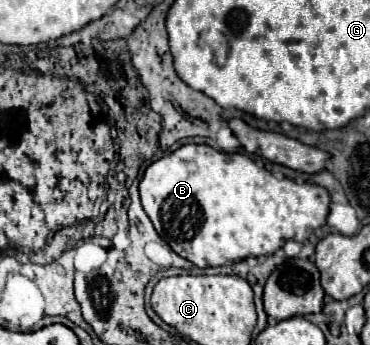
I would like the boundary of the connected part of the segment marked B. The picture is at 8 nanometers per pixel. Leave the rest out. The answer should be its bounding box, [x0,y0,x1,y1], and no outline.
[139,145,329,267]

